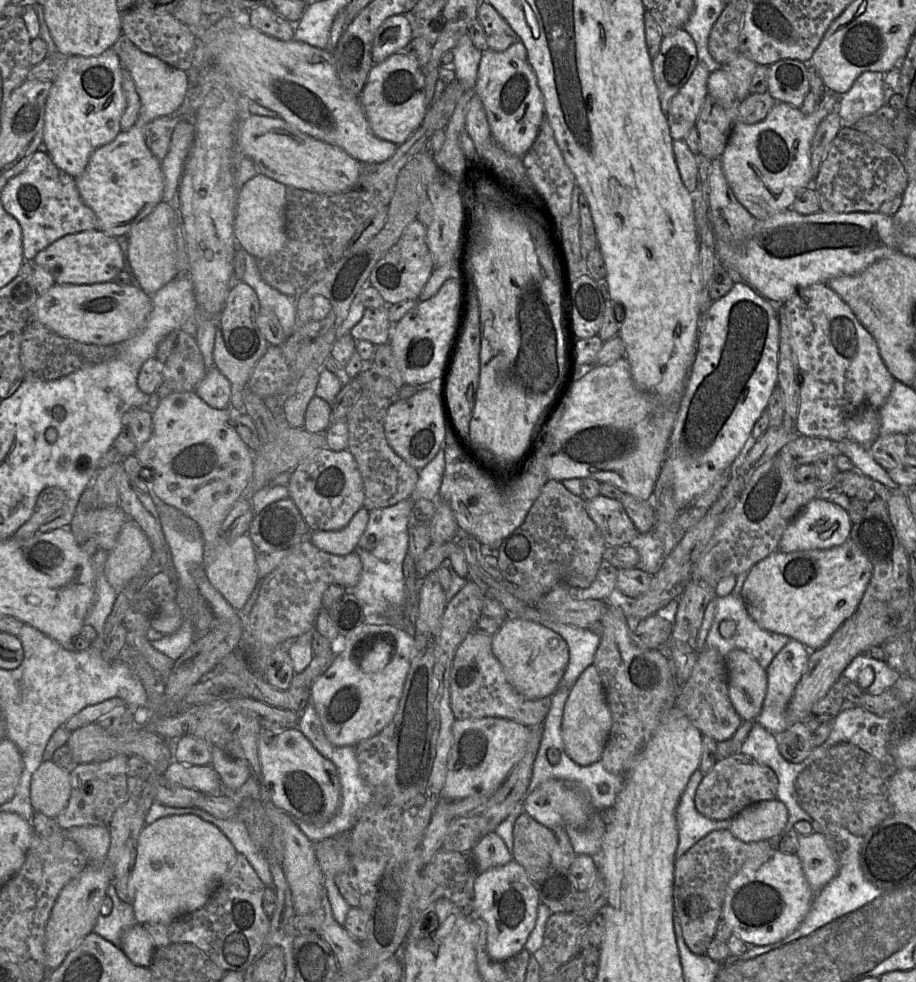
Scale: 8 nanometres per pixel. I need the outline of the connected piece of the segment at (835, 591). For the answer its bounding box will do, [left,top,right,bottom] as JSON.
[740,540,872,650]

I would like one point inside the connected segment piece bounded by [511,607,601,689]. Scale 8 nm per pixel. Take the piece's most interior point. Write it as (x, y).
(582, 642)

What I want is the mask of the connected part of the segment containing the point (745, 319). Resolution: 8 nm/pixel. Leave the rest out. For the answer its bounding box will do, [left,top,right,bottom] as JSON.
[652,282,779,512]

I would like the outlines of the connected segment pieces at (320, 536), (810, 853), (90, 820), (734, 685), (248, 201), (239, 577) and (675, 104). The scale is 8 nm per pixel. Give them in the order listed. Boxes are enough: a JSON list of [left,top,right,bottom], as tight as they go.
[[307,506,369,555],[795,833,838,893],[54,755,129,830],[724,649,767,721],[234,173,286,259],[205,534,259,611],[666,61,710,140]]

